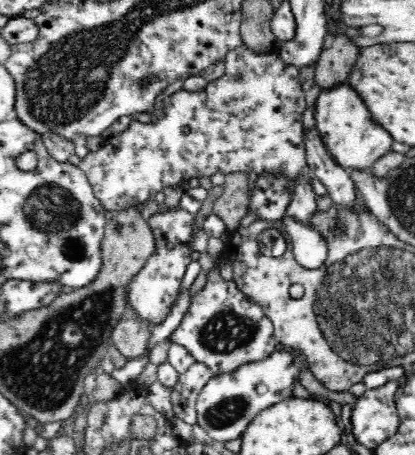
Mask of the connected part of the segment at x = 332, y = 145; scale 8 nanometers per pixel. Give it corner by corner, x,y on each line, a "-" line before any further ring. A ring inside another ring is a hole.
348,84
321,91
312,112
322,147
326,148
327,155
344,172
368,171
376,161
391,151
390,135
368,121
370,113
366,113
366,107
362,107
362,101
358,101
358,95

